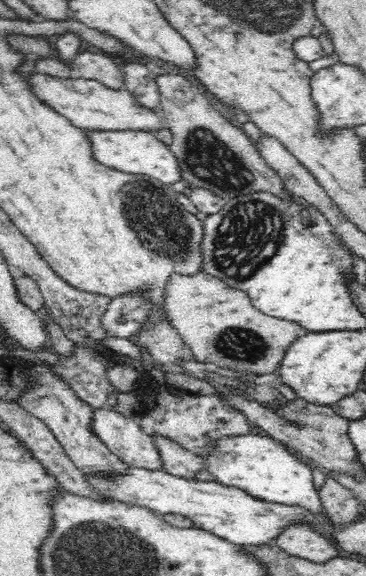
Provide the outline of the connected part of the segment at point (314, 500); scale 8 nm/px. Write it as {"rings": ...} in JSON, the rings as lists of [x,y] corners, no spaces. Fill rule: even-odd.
{"rings":[[[252,433],[222,436],[209,443],[202,453],[195,453],[211,478],[223,486],[241,490],[250,498],[267,504],[299,507],[311,513],[323,511],[319,492],[314,487],[312,469],[271,436]]]}

